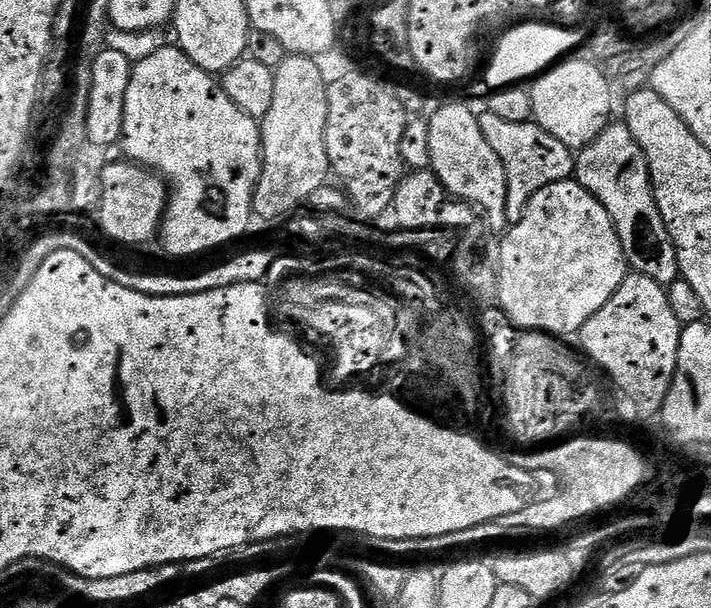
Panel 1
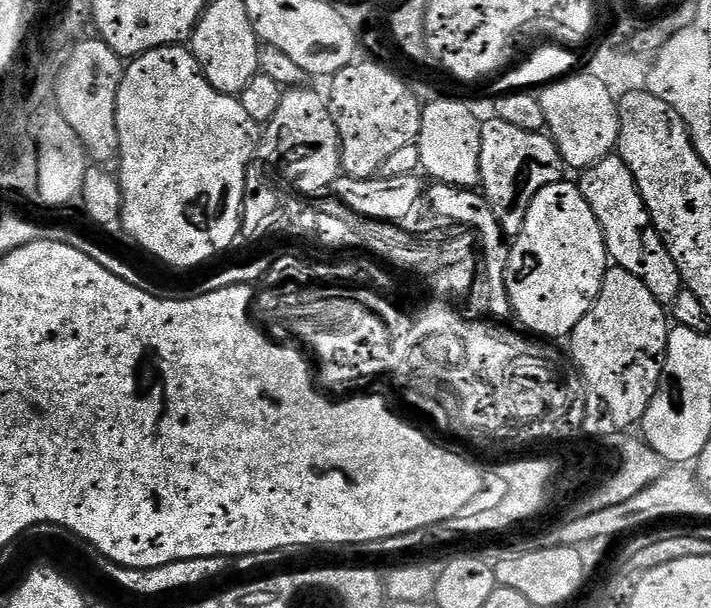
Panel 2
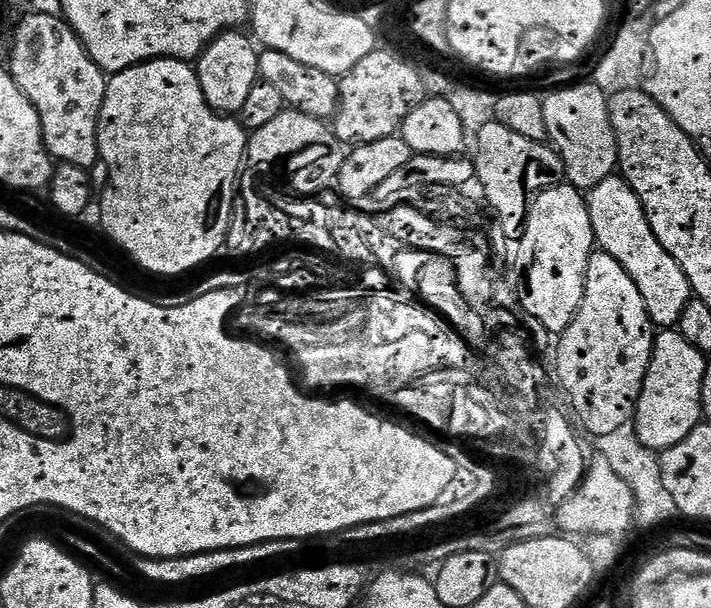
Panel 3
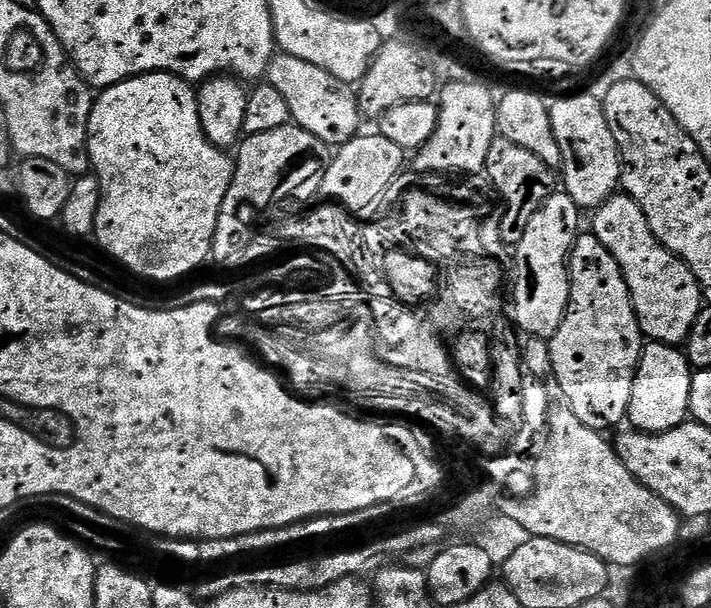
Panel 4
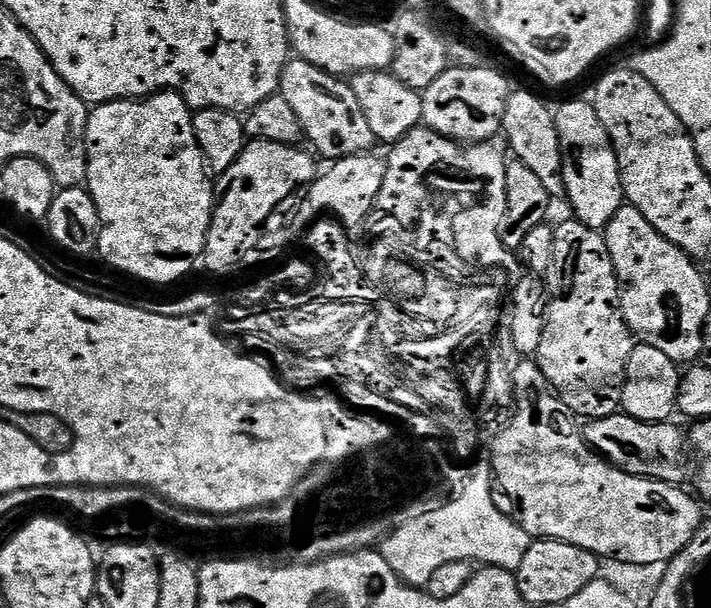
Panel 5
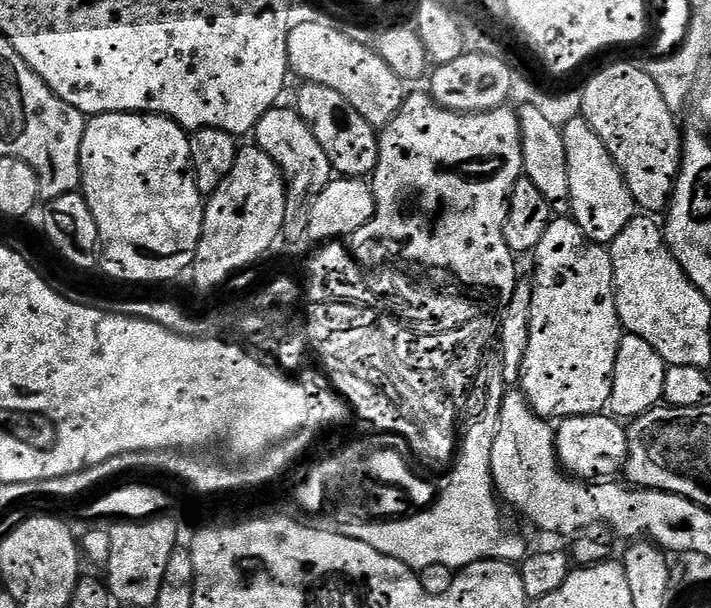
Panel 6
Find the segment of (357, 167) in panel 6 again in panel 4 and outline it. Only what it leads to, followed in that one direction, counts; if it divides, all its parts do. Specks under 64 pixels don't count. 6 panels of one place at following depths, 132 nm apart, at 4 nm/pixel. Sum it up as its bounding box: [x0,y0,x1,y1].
[266,54,362,146]

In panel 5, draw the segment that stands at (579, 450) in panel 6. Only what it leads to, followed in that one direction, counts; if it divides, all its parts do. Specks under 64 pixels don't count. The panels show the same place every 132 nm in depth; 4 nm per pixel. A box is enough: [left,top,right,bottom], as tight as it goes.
[583,414,686,485]

